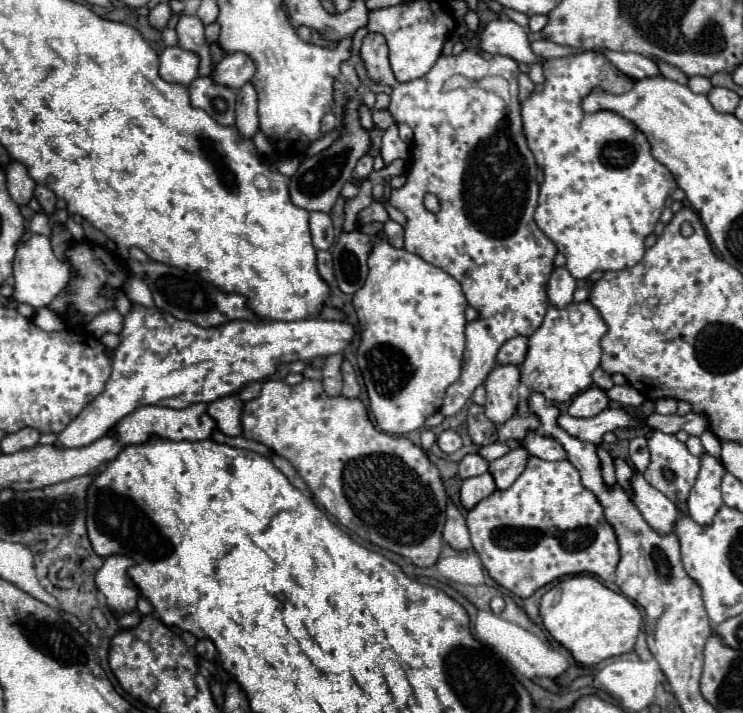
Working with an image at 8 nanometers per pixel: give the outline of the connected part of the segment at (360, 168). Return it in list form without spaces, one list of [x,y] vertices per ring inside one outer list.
[[[364,155],[358,163],[356,163],[356,169],[354,169],[354,175],[356,177],[360,177],[360,179],[364,179],[364,177],[368,177],[370,173],[372,173],[372,155]]]

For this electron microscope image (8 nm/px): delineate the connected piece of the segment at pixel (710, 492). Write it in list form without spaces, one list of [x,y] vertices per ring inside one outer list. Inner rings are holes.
[[[708,453],[700,457],[700,473],[688,497],[688,511],[696,523],[708,525],[724,503],[720,495],[720,481],[724,473],[726,469],[716,457]]]

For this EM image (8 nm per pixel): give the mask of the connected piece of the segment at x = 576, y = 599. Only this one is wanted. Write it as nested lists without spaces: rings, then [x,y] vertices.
[[[588,573],[566,577],[548,589],[540,601],[540,613],[550,635],[584,665],[632,651],[642,627],[640,609],[626,595],[608,589]]]

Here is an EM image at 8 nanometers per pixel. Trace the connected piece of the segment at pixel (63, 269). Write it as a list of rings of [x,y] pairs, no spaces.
[[[32,235],[26,243],[22,243],[16,251],[14,259],[14,293],[12,297],[18,303],[28,303],[32,307],[46,307],[64,285],[68,285],[70,279],[70,267],[64,261],[58,261],[52,253],[50,239],[44,235]]]

